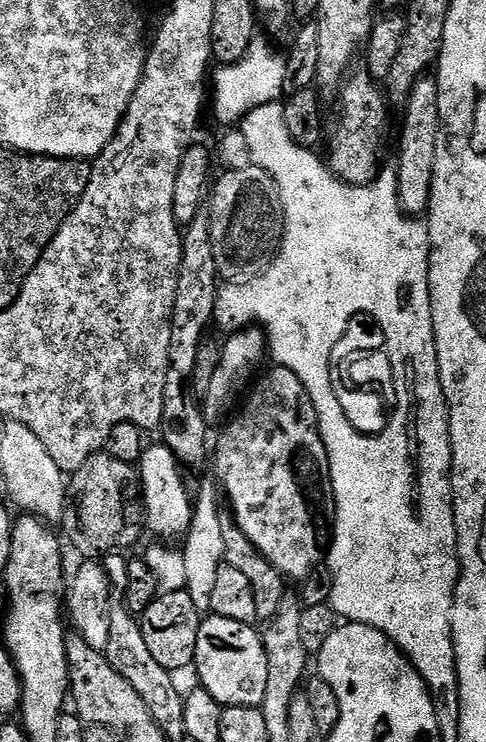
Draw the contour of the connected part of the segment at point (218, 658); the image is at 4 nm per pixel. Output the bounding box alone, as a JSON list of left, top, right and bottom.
[195,614,268,708]

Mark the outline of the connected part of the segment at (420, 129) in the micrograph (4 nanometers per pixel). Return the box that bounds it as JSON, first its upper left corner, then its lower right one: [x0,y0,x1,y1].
[398,78,442,214]

